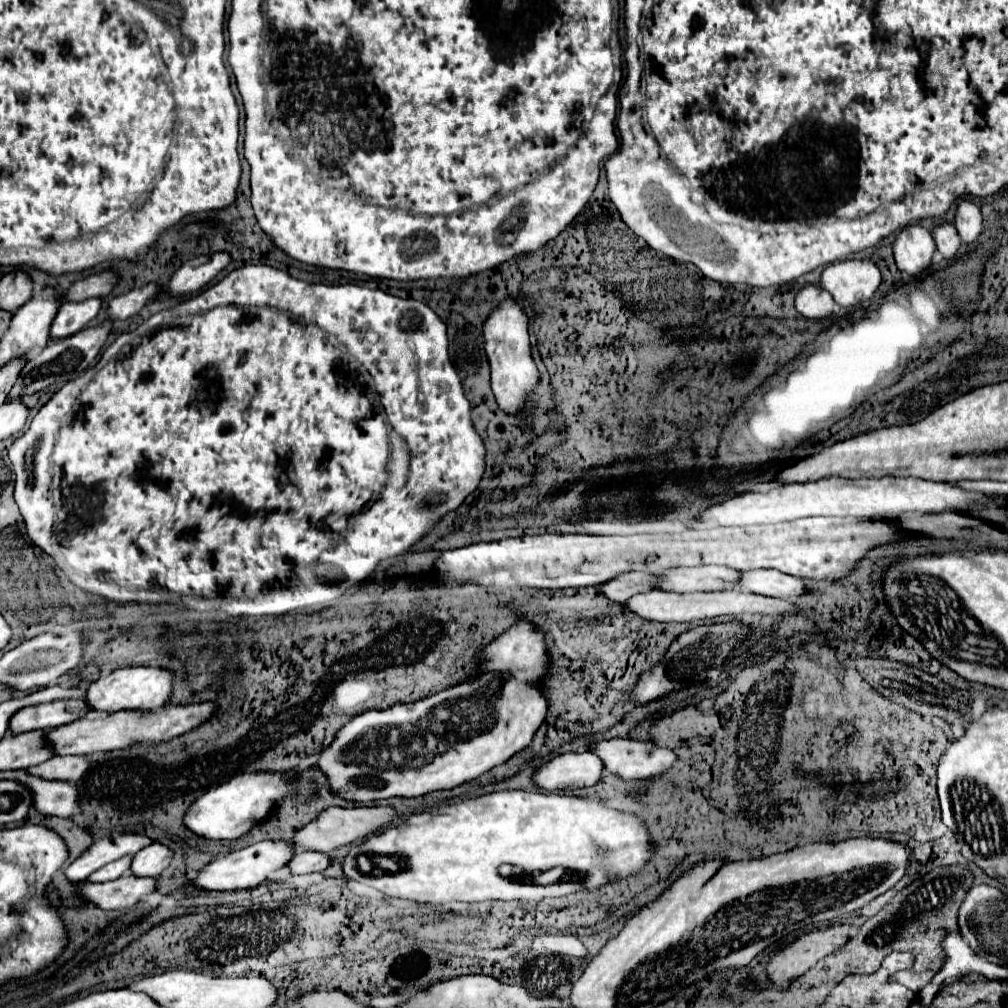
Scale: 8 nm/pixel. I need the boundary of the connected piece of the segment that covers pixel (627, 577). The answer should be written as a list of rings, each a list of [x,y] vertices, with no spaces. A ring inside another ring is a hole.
[[[621,572],[619,576],[603,582],[597,586],[601,590],[601,594],[605,594],[609,600],[613,602],[625,602],[625,598],[651,590],[653,588],[653,576],[645,574],[645,572]]]

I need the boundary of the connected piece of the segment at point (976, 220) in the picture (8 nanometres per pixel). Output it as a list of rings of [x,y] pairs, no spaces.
[[[961,198],[957,202],[955,228],[965,244],[971,244],[977,240],[977,236],[983,230],[983,218],[981,218],[981,210],[979,210],[977,202],[973,202],[969,198]]]

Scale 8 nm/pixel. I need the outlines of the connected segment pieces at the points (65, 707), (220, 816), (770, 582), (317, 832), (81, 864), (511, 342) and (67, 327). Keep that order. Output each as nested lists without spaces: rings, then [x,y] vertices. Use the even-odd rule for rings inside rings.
[[[55,700],[47,704],[27,706],[17,710],[9,720],[9,732],[21,734],[31,730],[49,730],[65,722],[73,722],[79,716],[85,716],[89,708],[83,700]]]
[[[239,774],[237,778],[231,778],[229,782],[207,790],[201,794],[185,812],[183,824],[195,832],[197,836],[209,838],[209,840],[237,840],[245,832],[251,830],[253,822],[257,818],[265,818],[271,814],[273,804],[285,798],[287,794],[287,778],[283,774]]]
[[[759,568],[759,570],[741,570],[739,572],[737,588],[749,590],[753,594],[761,596],[775,596],[783,600],[793,600],[801,596],[803,592],[809,592],[809,588],[803,584],[803,580],[783,574],[773,568]]]
[[[371,806],[371,808],[327,808],[323,810],[313,822],[309,822],[305,828],[301,828],[291,844],[295,850],[315,850],[315,852],[331,852],[339,846],[347,846],[351,842],[359,842],[383,828],[387,828],[395,818],[393,808],[383,806]]]
[[[113,834],[111,838],[97,838],[75,862],[67,866],[65,878],[69,882],[83,882],[97,868],[123,856],[133,856],[147,844],[151,844],[151,840],[145,834]]]
[[[505,300],[499,308],[485,320],[485,352],[491,364],[491,386],[499,406],[509,414],[521,414],[521,404],[527,400],[529,392],[539,382],[539,372],[531,358],[529,332],[527,332],[527,316],[515,300]]]
[[[91,298],[85,302],[61,304],[57,310],[57,316],[53,318],[49,336],[51,338],[67,338],[71,334],[77,334],[99,314],[99,308],[101,308],[99,298]]]

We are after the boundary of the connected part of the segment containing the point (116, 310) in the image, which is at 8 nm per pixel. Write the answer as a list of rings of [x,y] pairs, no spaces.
[[[147,284],[143,288],[135,288],[127,294],[113,298],[107,308],[107,320],[111,320],[111,322],[113,320],[127,320],[127,318],[135,316],[145,306],[145,302],[157,294],[157,290],[159,290],[159,286]]]

